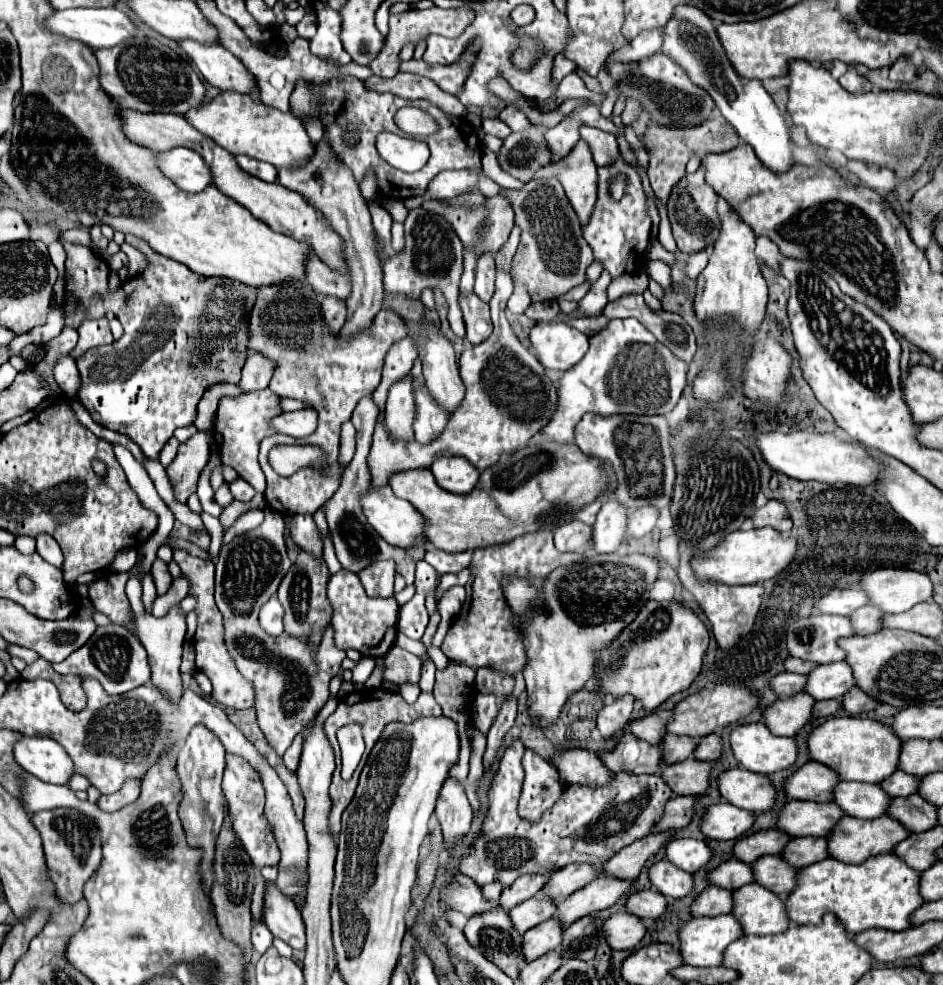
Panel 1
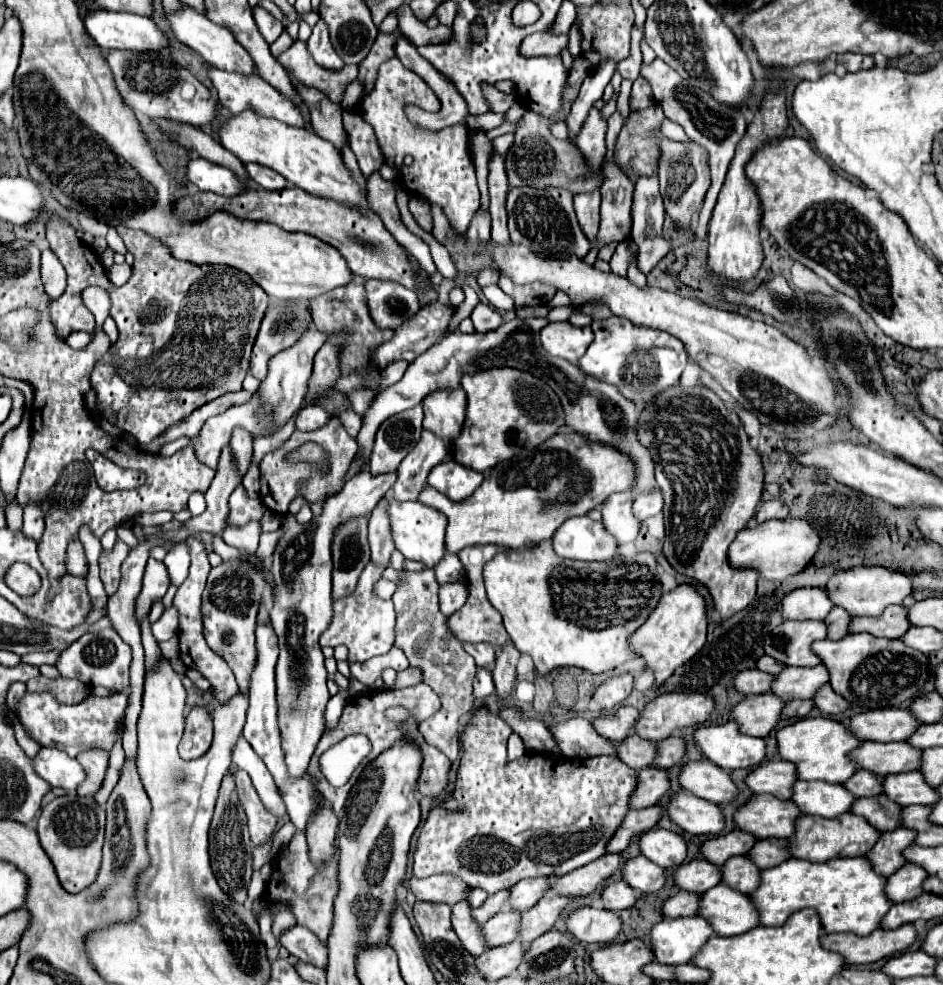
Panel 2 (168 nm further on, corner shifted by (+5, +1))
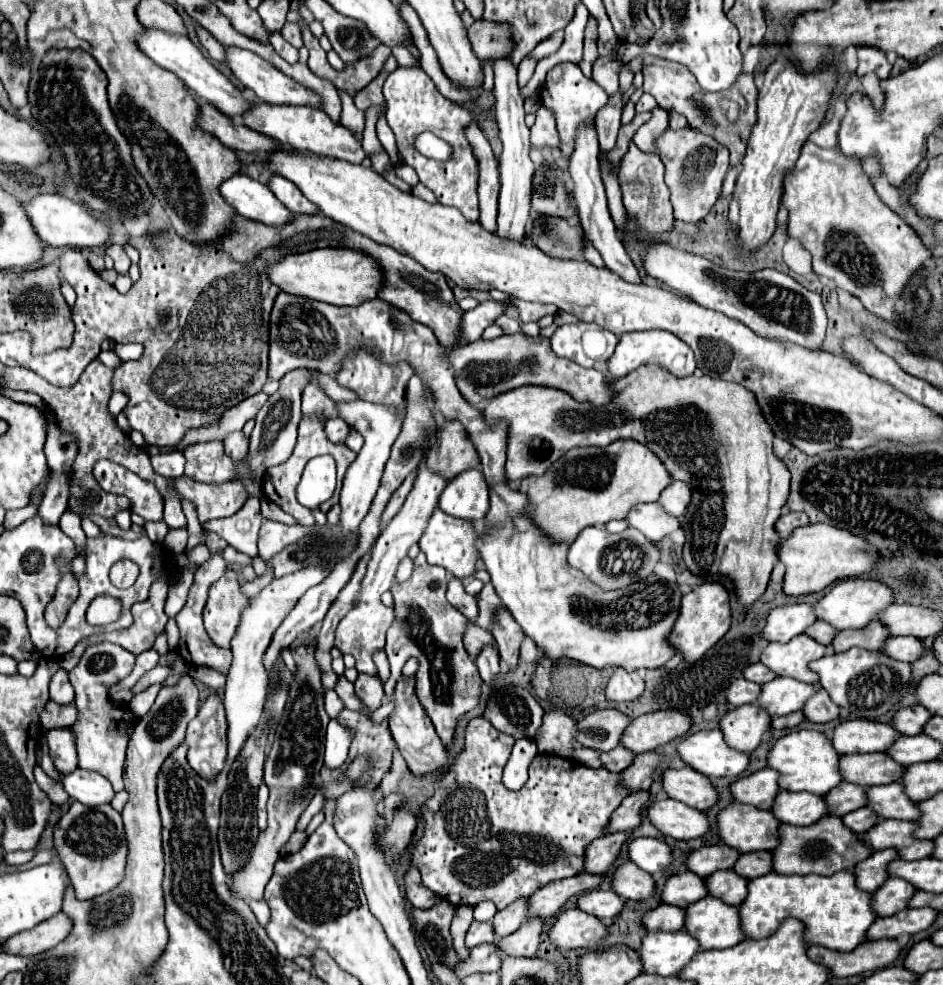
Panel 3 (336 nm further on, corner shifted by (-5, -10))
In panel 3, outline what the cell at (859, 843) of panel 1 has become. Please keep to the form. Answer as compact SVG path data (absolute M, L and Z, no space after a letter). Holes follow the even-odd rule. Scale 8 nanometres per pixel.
M826 816L810 826L778 826L778 846L772 850L772 868L778 874L824 874L832 876L840 870L850 870L852 864L868 858L872 850L850 832L840 818Z

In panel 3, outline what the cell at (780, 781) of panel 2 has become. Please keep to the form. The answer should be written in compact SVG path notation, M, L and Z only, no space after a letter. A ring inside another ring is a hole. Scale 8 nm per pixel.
M762 768L754 774L738 778L730 784L730 794L736 802L752 804L760 810L770 810L780 788L776 786L778 772L772 768Z

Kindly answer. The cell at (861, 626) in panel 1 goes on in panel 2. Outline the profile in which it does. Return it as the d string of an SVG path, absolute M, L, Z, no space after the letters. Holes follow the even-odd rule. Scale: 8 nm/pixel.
M834 607L830 611L830 617L826 617L826 625L828 625L828 637L830 639L842 639L848 635L848 627L850 627L852 615L846 613L846 609Z

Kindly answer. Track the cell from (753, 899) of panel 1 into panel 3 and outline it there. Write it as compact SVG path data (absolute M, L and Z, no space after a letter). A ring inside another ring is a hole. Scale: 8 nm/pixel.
M706 896L690 904L684 912L684 930L698 940L700 950L722 950L744 940L736 906Z

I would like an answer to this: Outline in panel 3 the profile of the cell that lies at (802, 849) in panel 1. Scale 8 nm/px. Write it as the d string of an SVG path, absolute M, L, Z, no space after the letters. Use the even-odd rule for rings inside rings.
M748 852L748 854L742 854L736 860L736 864L732 866L732 870L738 876L744 876L746 880L764 876L764 874L772 872L772 856L770 856L770 852Z

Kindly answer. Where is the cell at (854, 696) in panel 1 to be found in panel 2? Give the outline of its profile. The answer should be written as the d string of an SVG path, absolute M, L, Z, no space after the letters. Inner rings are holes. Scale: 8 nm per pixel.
M824 685L824 687L814 695L814 703L816 703L816 707L818 707L822 713L826 713L826 715L844 713L844 711L850 707L850 703L848 703L844 697L840 697L830 685Z

